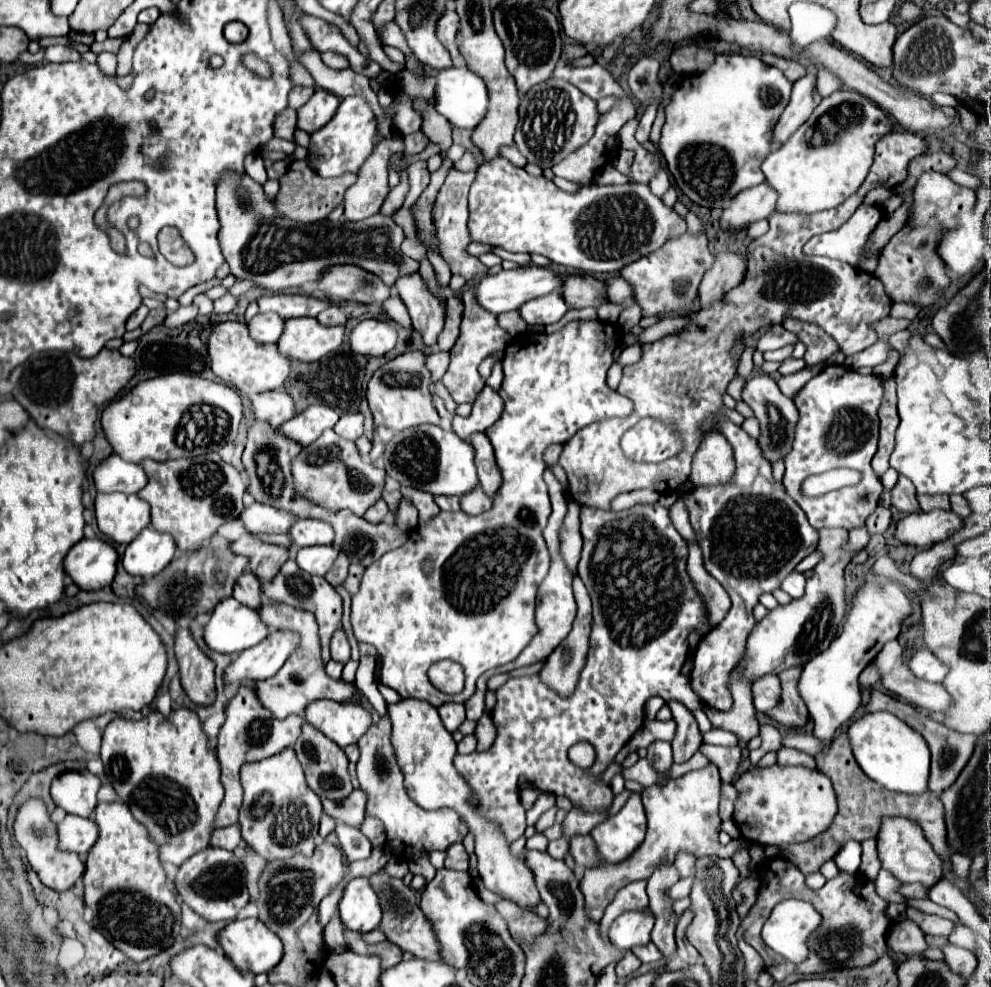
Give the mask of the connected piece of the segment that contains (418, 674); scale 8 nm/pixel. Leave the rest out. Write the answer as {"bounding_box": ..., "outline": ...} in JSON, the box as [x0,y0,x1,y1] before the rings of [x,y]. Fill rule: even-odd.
{"bounding_box":[351,320,633,706],"outline":[[[595,320],[595,322],[571,322],[563,330],[555,332],[555,334],[523,332],[523,334],[515,336],[511,340],[511,344],[507,346],[505,358],[503,358],[505,380],[503,380],[503,386],[501,386],[499,394],[505,400],[505,410],[503,410],[501,418],[491,428],[485,430],[487,438],[491,440],[493,448],[495,448],[495,458],[497,458],[499,470],[503,474],[503,484],[501,484],[501,488],[499,488],[499,492],[497,492],[497,496],[493,500],[493,508],[489,512],[485,512],[485,514],[479,514],[479,516],[469,516],[469,514],[463,514],[461,510],[459,512],[441,512],[439,518],[433,518],[427,526],[423,526],[421,530],[415,530],[413,536],[407,540],[407,544],[403,544],[397,550],[391,550],[391,552],[383,554],[383,558],[379,558],[375,564],[371,564],[369,568],[365,568],[365,574],[361,578],[361,588],[355,594],[353,604],[351,604],[351,624],[353,624],[353,630],[355,630],[357,642],[367,642],[367,644],[375,646],[377,652],[379,652],[379,658],[381,658],[379,682],[385,684],[385,686],[389,686],[389,688],[393,688],[399,696],[427,700],[433,706],[441,706],[445,702],[465,702],[475,692],[475,682],[477,682],[477,678],[483,672],[487,672],[489,668],[497,668],[501,664],[507,664],[507,662],[515,660],[519,656],[519,652],[527,646],[527,642],[531,642],[531,638],[535,636],[537,626],[535,626],[533,612],[535,612],[537,586],[547,576],[547,570],[549,570],[549,552],[547,552],[547,546],[545,546],[545,540],[543,540],[543,528],[547,526],[547,518],[551,514],[551,504],[549,504],[547,484],[543,482],[543,472],[547,468],[545,462],[543,462],[543,452],[551,444],[565,444],[567,440],[571,440],[581,426],[587,426],[587,424],[591,424],[595,420],[611,418],[611,416],[621,416],[623,418],[623,416],[629,416],[631,414],[633,402],[629,398],[621,396],[619,392],[611,390],[605,384],[607,370],[613,364],[613,350],[617,346],[619,346],[619,328],[615,330],[615,326],[605,324],[605,322],[599,322],[599,320]],[[427,560],[431,562],[431,570],[429,572],[423,570],[423,562],[427,562]],[[445,658],[455,660],[455,662],[463,664],[463,668],[465,668],[465,688],[463,688],[461,694],[455,694],[455,696],[437,696],[437,688],[427,680],[429,666],[433,662],[445,660]]]}

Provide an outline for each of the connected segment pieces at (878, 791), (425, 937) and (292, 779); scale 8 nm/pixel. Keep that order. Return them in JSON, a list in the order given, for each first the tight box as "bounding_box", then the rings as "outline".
[{"bounding_box":[781,732,949,876],"outline":[[[841,732],[833,744],[831,744],[831,750],[827,754],[817,754],[815,756],[817,760],[817,768],[827,774],[833,782],[833,788],[835,788],[835,794],[837,794],[837,804],[839,804],[839,810],[831,822],[831,826],[811,838],[809,842],[803,842],[803,844],[791,844],[791,846],[785,846],[781,848],[781,854],[787,854],[791,862],[795,862],[795,866],[807,876],[807,874],[813,874],[813,872],[819,872],[819,868],[827,862],[827,860],[833,860],[833,856],[839,852],[839,848],[847,842],[847,840],[857,840],[857,842],[863,842],[863,840],[869,840],[869,838],[875,838],[879,834],[879,828],[881,828],[881,820],[885,816],[903,816],[903,818],[909,818],[911,822],[919,824],[925,838],[931,842],[931,846],[937,850],[937,854],[941,858],[945,858],[945,870],[949,868],[949,848],[947,848],[947,842],[945,842],[945,822],[943,822],[943,804],[941,800],[937,798],[937,794],[931,794],[931,792],[923,792],[923,794],[899,794],[899,792],[891,792],[883,786],[879,786],[877,782],[873,782],[871,778],[867,778],[863,774],[863,770],[859,768],[859,764],[855,762],[855,756],[853,756],[853,750],[849,746],[849,734],[847,732]]]},{"bounding_box":[369,872,443,962],"outline":[[[377,872],[369,880],[371,880],[371,886],[375,888],[375,892],[381,900],[383,920],[381,920],[379,928],[385,932],[387,940],[397,944],[401,950],[411,952],[415,958],[435,960],[435,962],[443,960],[443,954],[439,952],[439,942],[435,942],[435,932],[431,930],[431,924],[427,922],[425,914],[419,910],[419,904],[417,904],[413,890],[409,886],[405,886],[403,880],[389,878],[385,872]]]},{"bounding_box":[239,748,321,860],"outline":[[[293,748],[241,768],[245,790],[239,812],[243,840],[265,860],[287,860],[295,854],[311,856],[321,818],[321,798],[307,786]]]}]

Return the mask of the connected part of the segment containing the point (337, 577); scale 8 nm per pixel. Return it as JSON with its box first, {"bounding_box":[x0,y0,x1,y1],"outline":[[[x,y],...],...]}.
{"bounding_box":[325,552,351,586],"outline":[[[343,552],[343,554],[339,554],[339,558],[337,558],[337,562],[333,564],[333,568],[329,570],[329,574],[325,574],[325,580],[331,584],[331,586],[341,586],[343,582],[345,582],[345,578],[347,578],[347,570],[349,570],[349,564],[351,564],[351,560],[349,560],[349,556]]]}

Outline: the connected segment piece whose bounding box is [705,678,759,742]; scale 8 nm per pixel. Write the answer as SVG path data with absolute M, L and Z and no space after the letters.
M737 678L733 680L731 694L733 694L733 708L729 712L713 710L713 708L705 708L705 712L715 728L733 732L739 740L749 742L753 736L759 734L759 722L751 700L751 688L749 684Z

